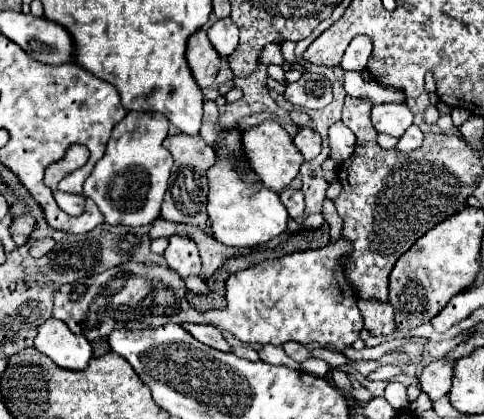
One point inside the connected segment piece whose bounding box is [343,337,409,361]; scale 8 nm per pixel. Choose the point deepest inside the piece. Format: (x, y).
(369, 353)

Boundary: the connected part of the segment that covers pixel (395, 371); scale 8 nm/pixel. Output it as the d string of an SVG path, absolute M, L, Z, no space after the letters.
M392 365L381 366L375 371L371 372L367 378L371 381L385 381L401 373L401 370Z

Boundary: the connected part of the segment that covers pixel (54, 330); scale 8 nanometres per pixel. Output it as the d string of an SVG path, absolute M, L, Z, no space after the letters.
M47 319L35 337L35 347L51 357L59 367L81 371L93 357L91 343L83 335L75 335L63 321Z

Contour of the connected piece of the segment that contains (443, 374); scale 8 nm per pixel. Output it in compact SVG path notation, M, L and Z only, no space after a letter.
M443 357L443 359L431 361L419 377L421 391L427 393L429 399L433 399L433 401L445 397L451 389L453 369L455 369L455 359L445 359Z

